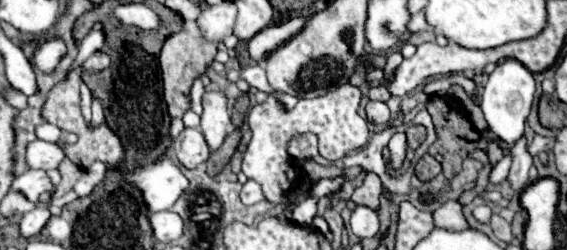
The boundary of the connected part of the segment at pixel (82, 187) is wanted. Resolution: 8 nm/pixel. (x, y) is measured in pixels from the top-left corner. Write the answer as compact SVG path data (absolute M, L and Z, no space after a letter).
M92 164L86 172L84 172L84 176L76 182L76 186L74 186L74 192L78 194L78 196L88 196L102 180L104 180L104 172L106 172L106 166L104 164Z

